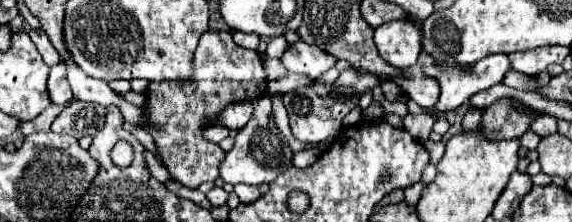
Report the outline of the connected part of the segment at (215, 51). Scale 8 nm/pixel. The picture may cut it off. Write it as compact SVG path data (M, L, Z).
M207 31L195 51L193 79L177 87L177 83L151 83L145 93L145 131L151 133L157 155L169 171L171 179L189 189L201 183L213 183L219 177L219 165L225 151L203 139L203 131L211 127L227 105L255 101L267 91L267 77L261 55L257 51L233 43L229 31Z

